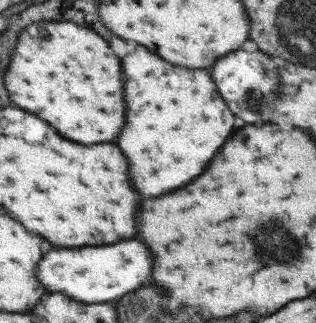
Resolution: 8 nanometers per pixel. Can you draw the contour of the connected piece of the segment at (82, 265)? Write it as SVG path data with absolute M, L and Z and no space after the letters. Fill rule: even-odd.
M122 241L106 247L60 248L52 247L39 262L37 275L50 291L66 293L84 303L111 303L126 293L138 291L152 283L154 255L142 241Z

